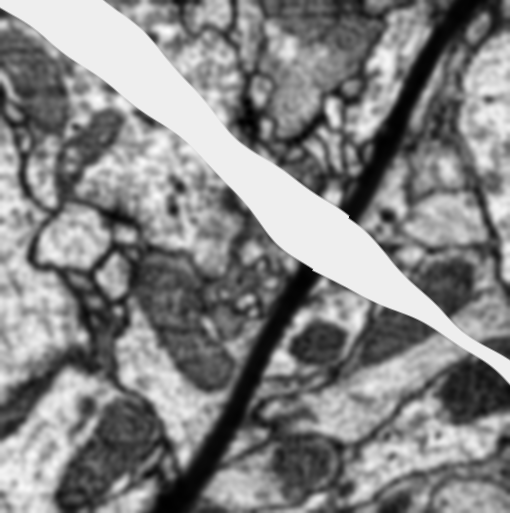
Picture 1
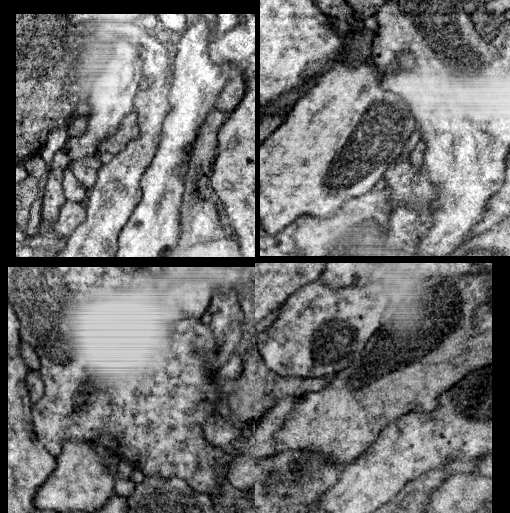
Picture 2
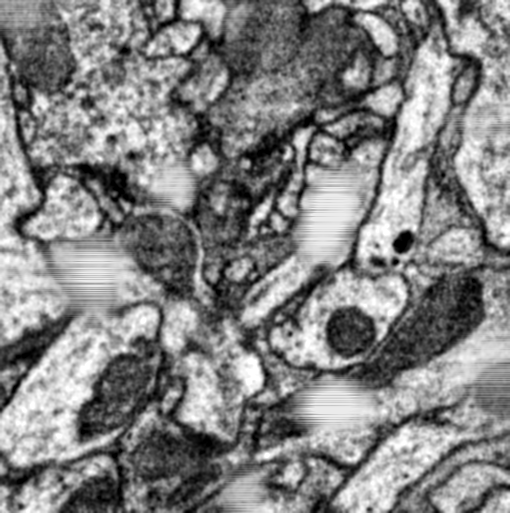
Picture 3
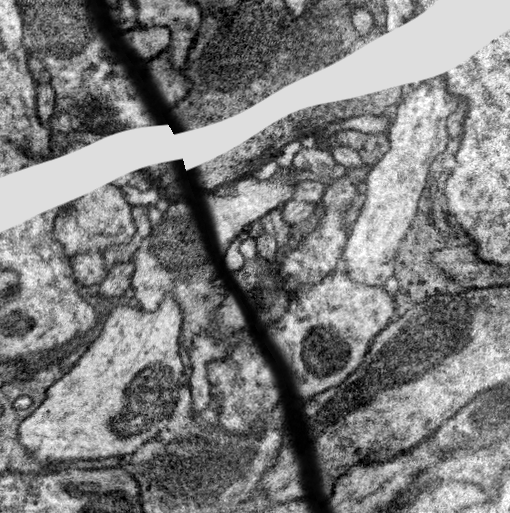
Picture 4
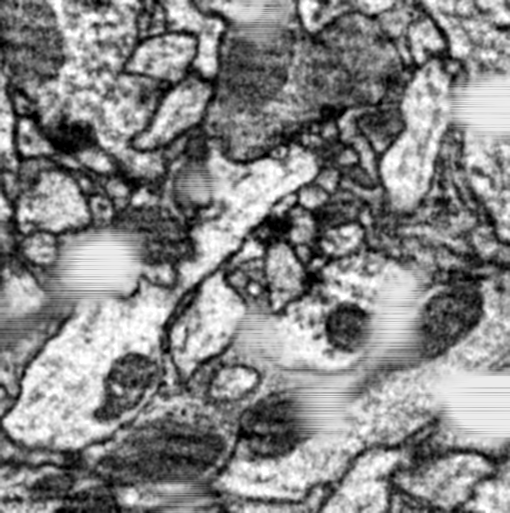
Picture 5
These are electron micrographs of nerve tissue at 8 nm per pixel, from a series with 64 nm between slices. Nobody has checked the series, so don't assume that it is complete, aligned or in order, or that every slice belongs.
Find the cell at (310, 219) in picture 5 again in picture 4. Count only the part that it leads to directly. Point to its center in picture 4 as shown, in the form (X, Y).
(274, 225)

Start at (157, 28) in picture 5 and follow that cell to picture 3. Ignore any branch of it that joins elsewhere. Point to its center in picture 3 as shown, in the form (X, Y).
(165, 0)

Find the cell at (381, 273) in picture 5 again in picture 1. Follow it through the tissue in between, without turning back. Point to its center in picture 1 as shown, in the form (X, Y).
(291, 339)

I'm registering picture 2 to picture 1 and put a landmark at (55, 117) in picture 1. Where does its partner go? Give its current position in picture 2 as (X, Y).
(68, 356)

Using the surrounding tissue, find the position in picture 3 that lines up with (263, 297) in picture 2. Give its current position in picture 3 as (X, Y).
(282, 291)

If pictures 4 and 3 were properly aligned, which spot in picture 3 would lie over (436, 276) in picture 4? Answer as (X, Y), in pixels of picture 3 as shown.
(449, 257)

